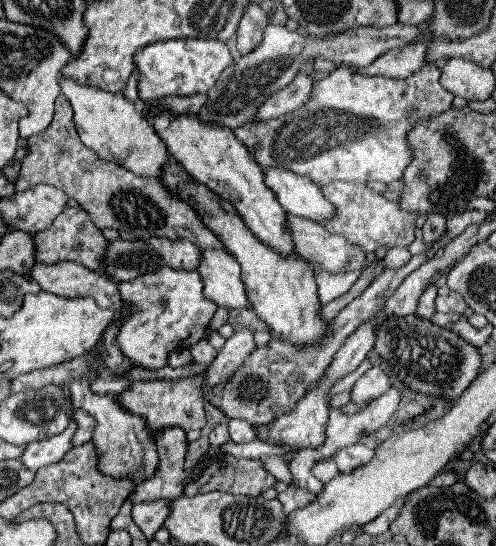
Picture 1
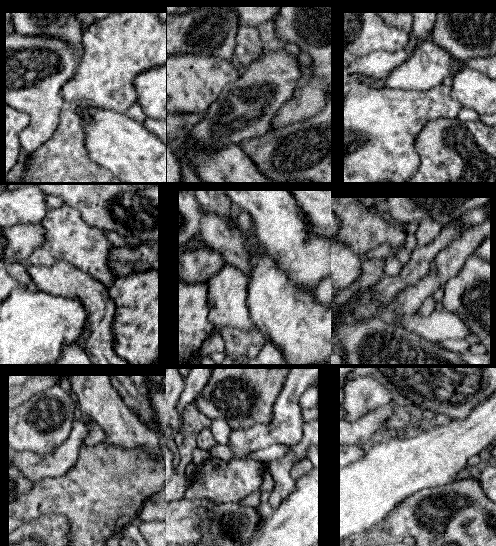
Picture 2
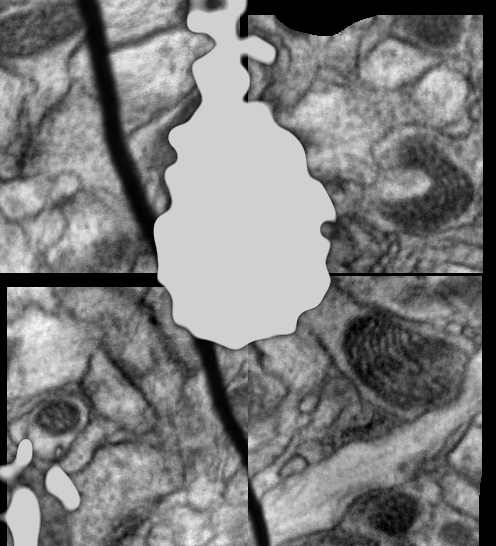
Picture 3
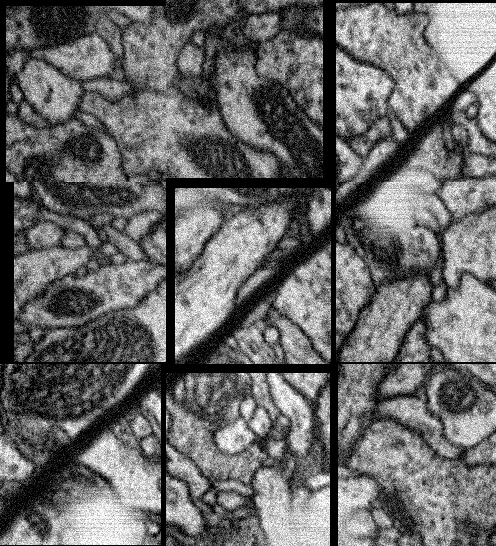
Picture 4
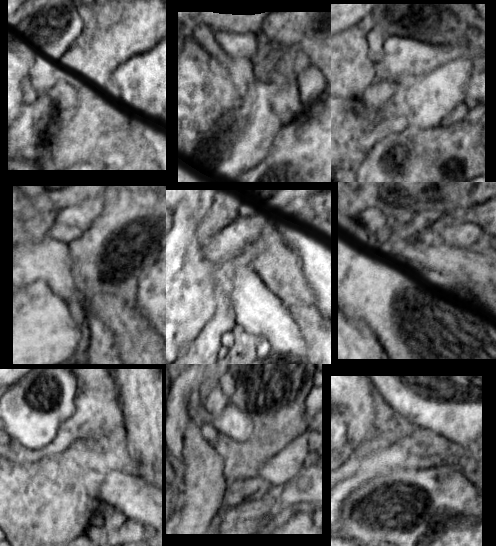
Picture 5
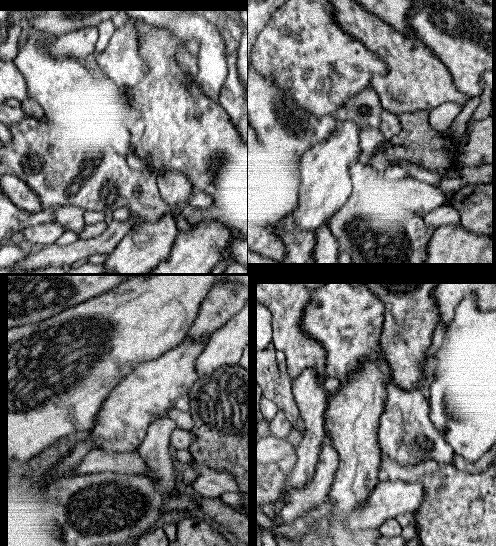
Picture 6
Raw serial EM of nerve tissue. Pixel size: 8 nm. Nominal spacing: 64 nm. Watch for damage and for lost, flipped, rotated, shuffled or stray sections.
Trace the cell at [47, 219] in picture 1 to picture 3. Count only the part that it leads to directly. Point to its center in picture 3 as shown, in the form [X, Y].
[21, 197]

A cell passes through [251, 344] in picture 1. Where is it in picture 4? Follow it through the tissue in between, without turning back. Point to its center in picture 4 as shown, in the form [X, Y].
[293, 406]

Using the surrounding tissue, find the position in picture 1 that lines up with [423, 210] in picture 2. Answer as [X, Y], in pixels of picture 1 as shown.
[428, 204]

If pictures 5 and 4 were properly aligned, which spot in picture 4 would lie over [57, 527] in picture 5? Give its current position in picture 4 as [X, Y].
[439, 523]

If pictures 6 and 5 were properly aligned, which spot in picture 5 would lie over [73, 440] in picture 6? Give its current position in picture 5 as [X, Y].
[416, 433]

